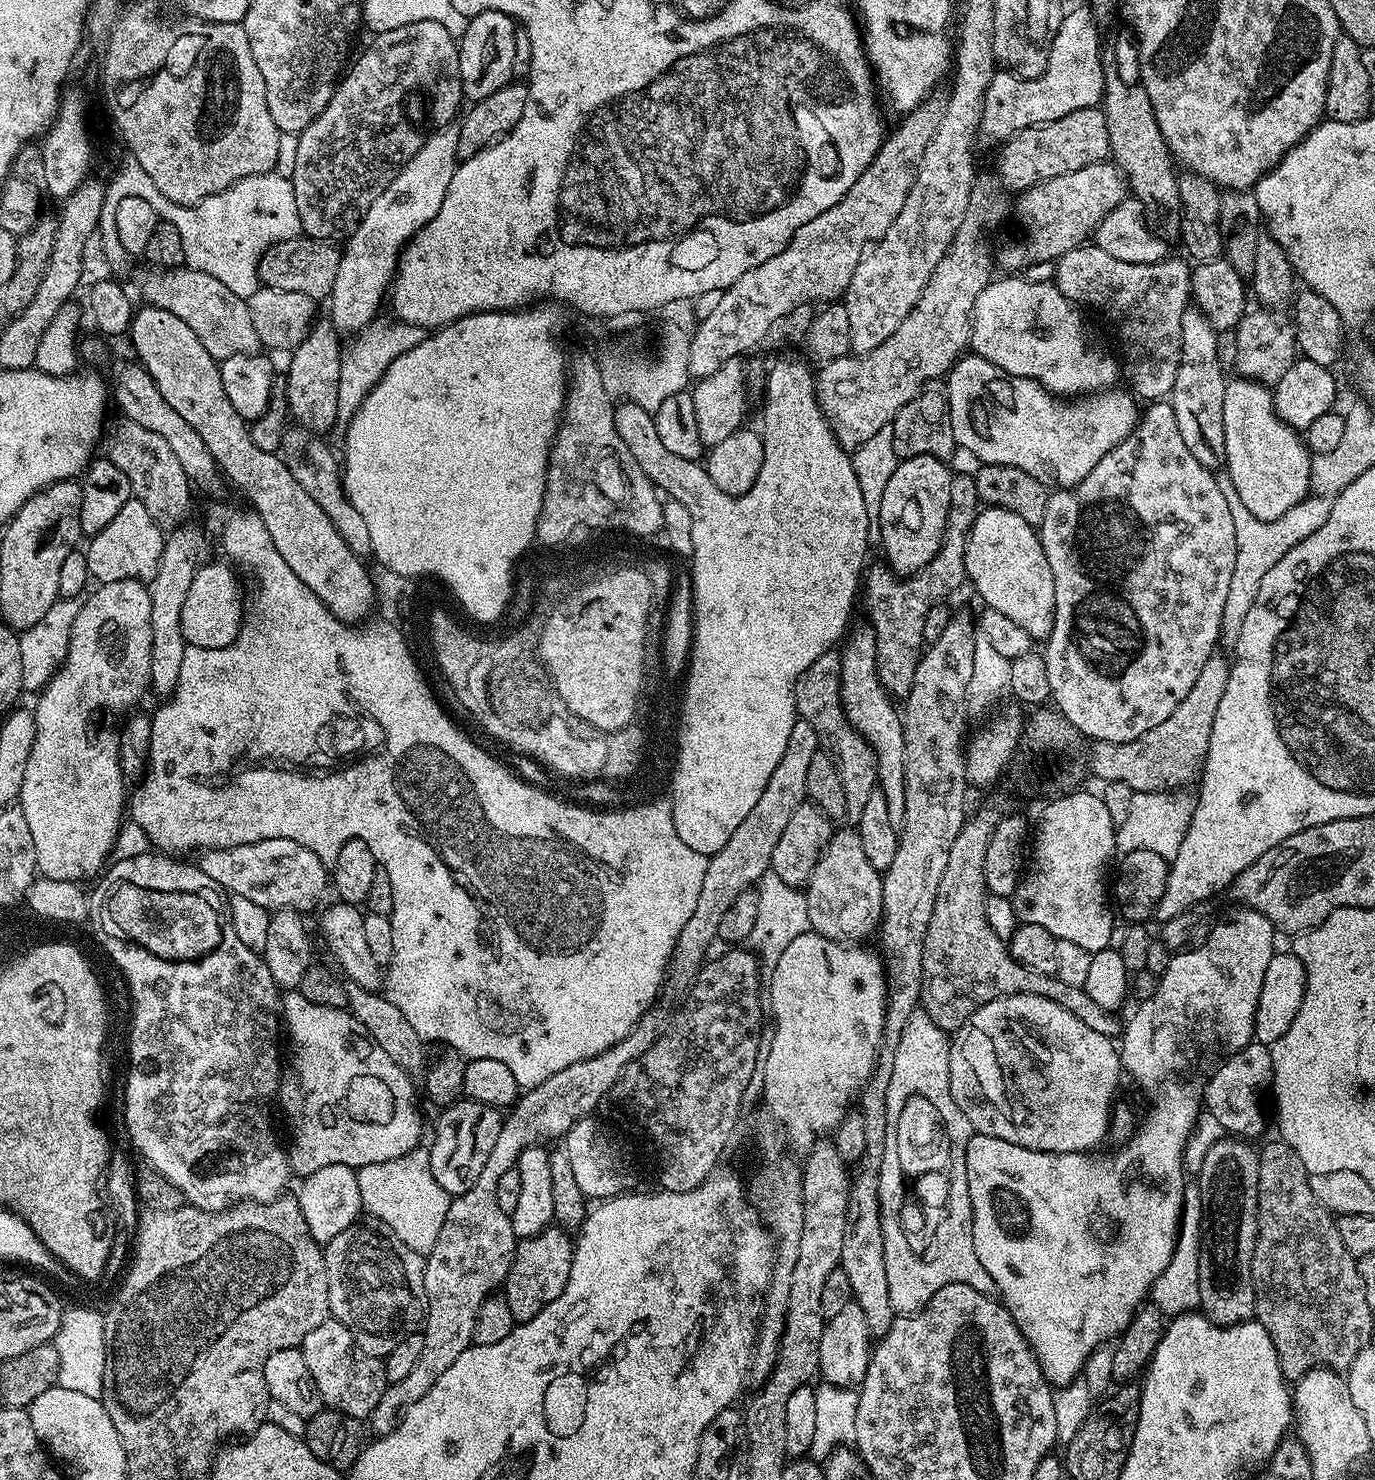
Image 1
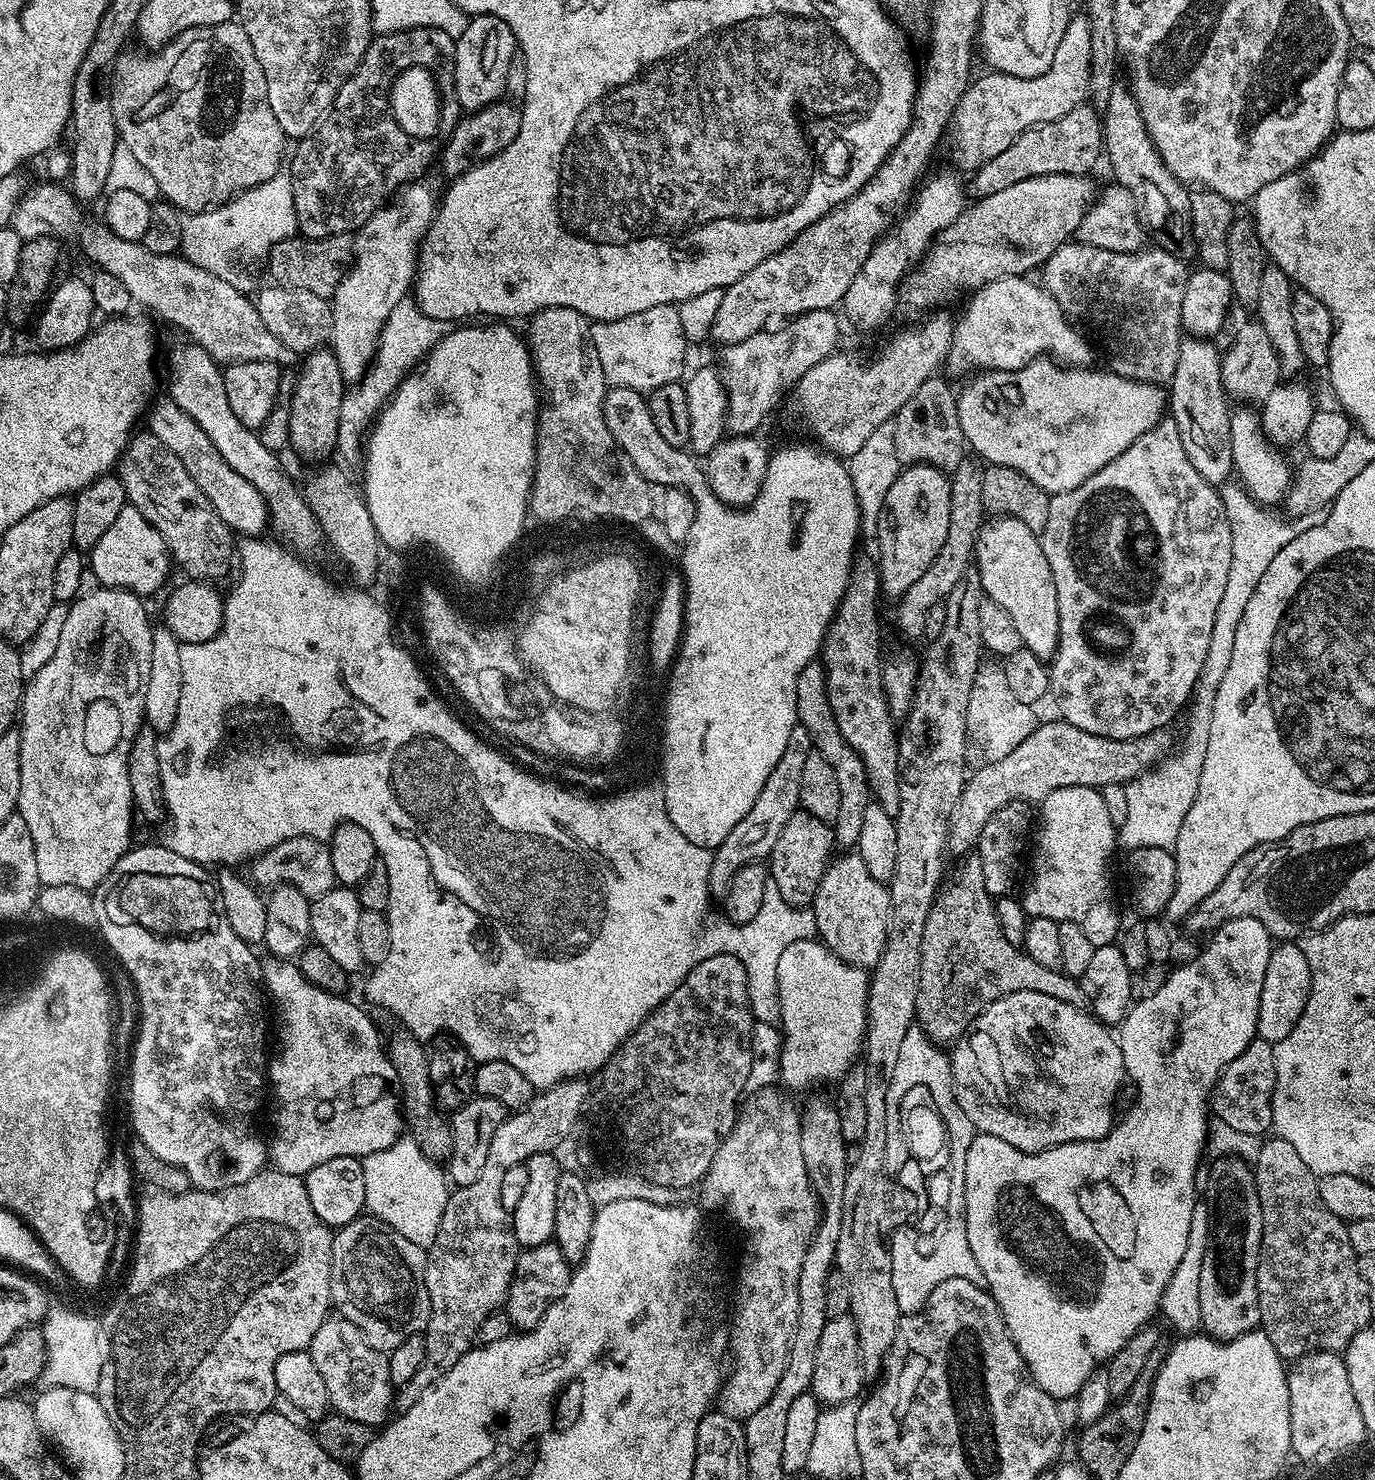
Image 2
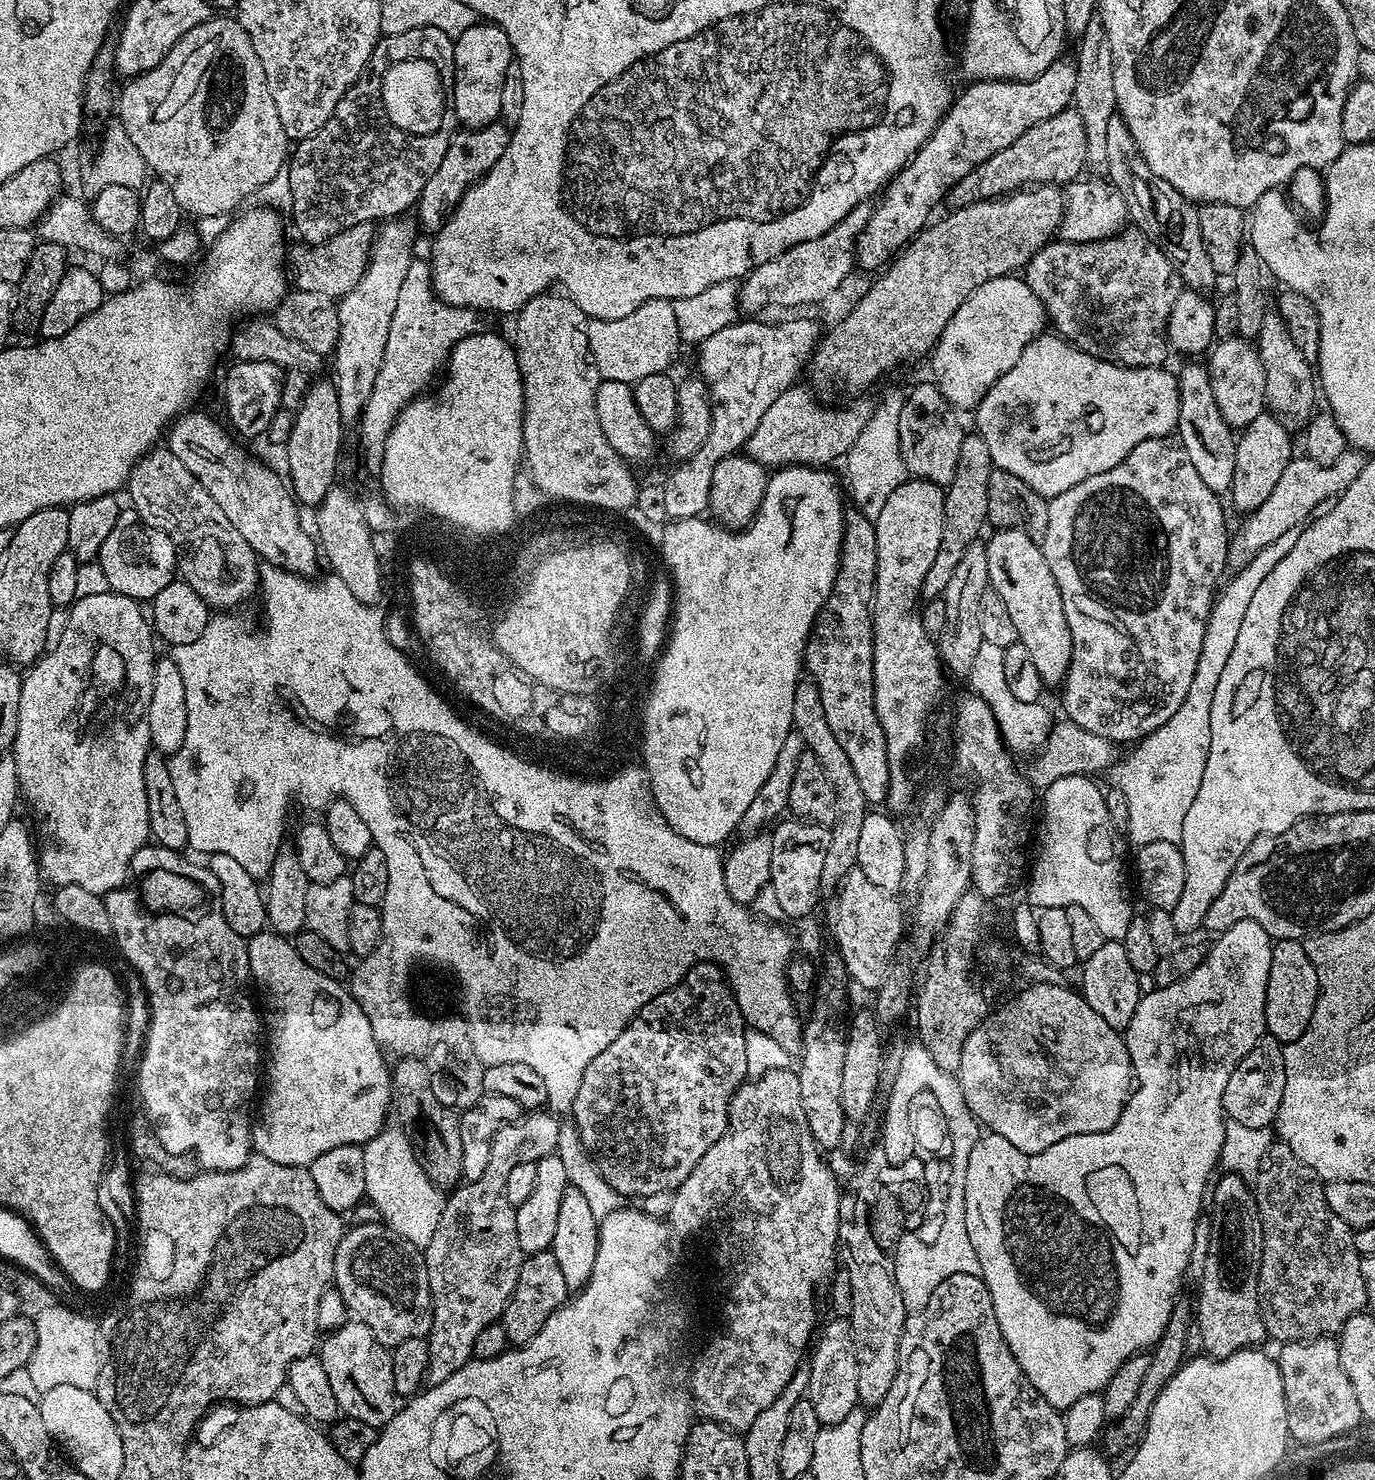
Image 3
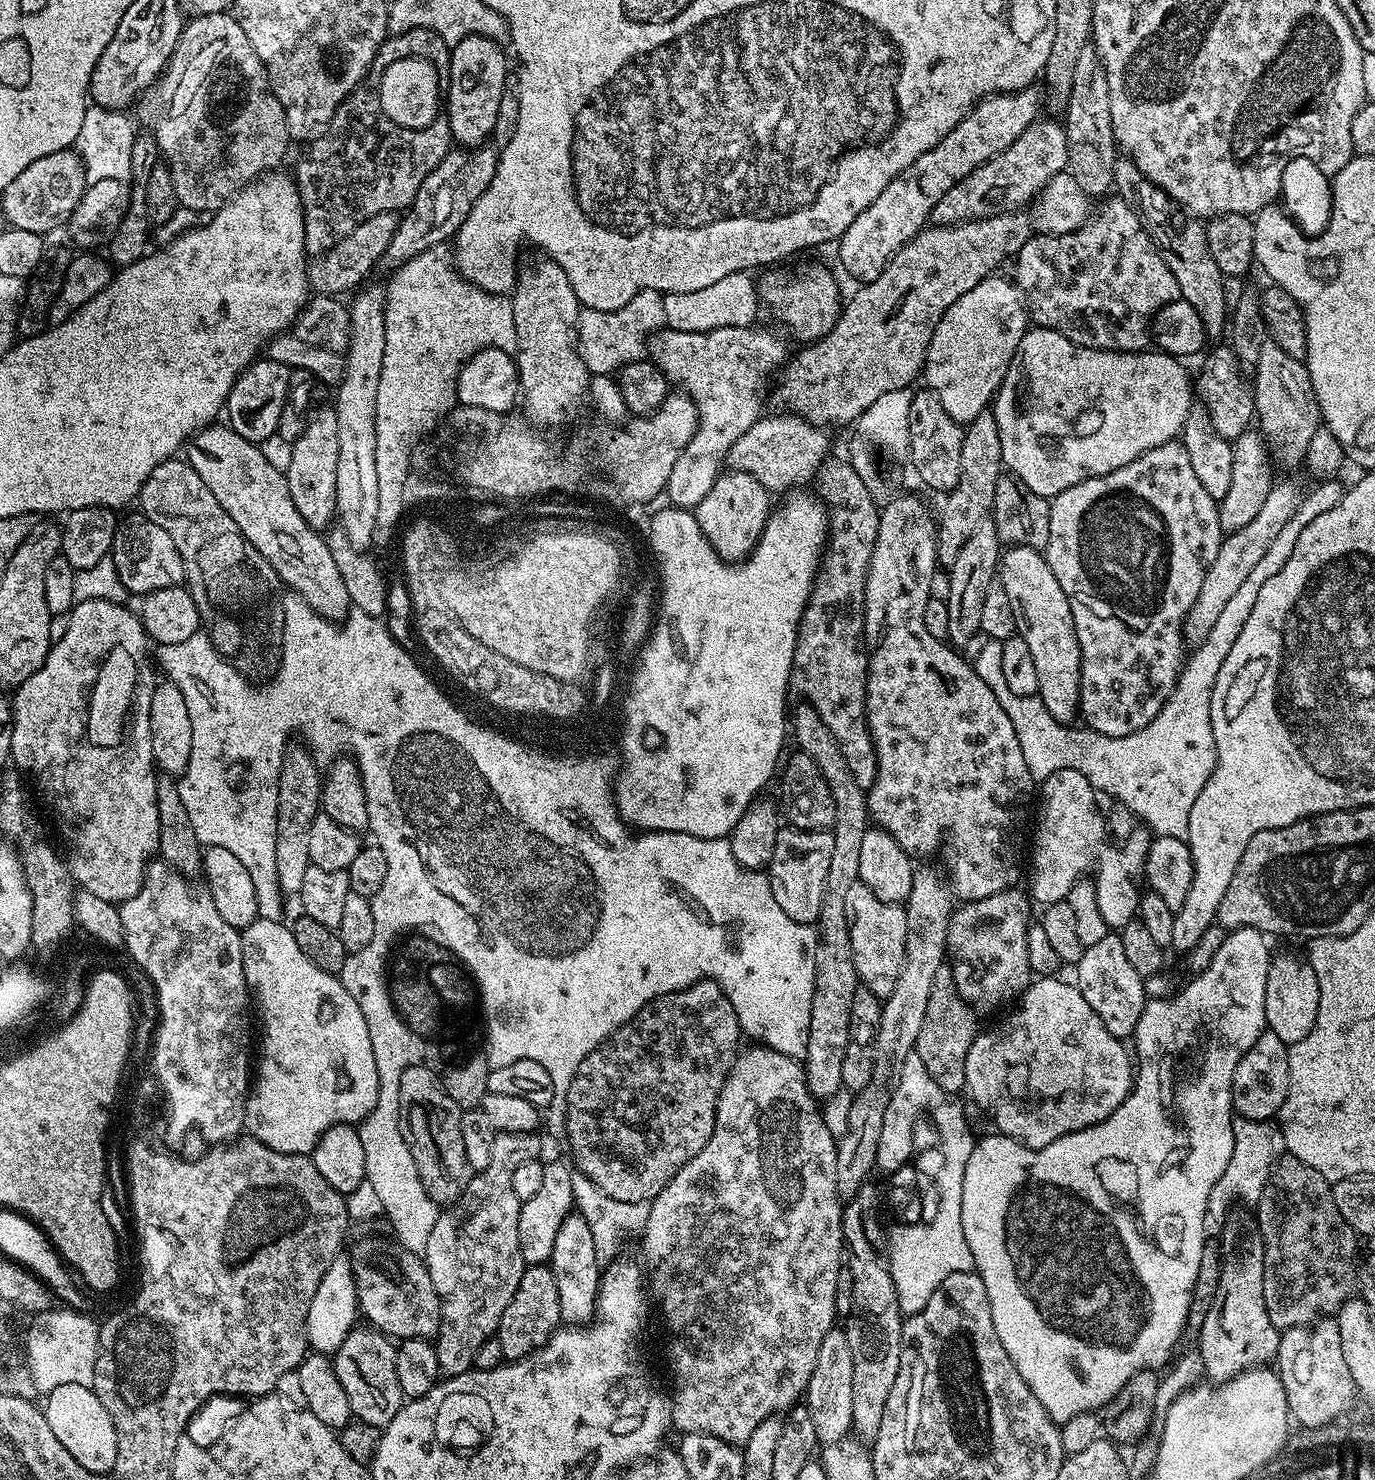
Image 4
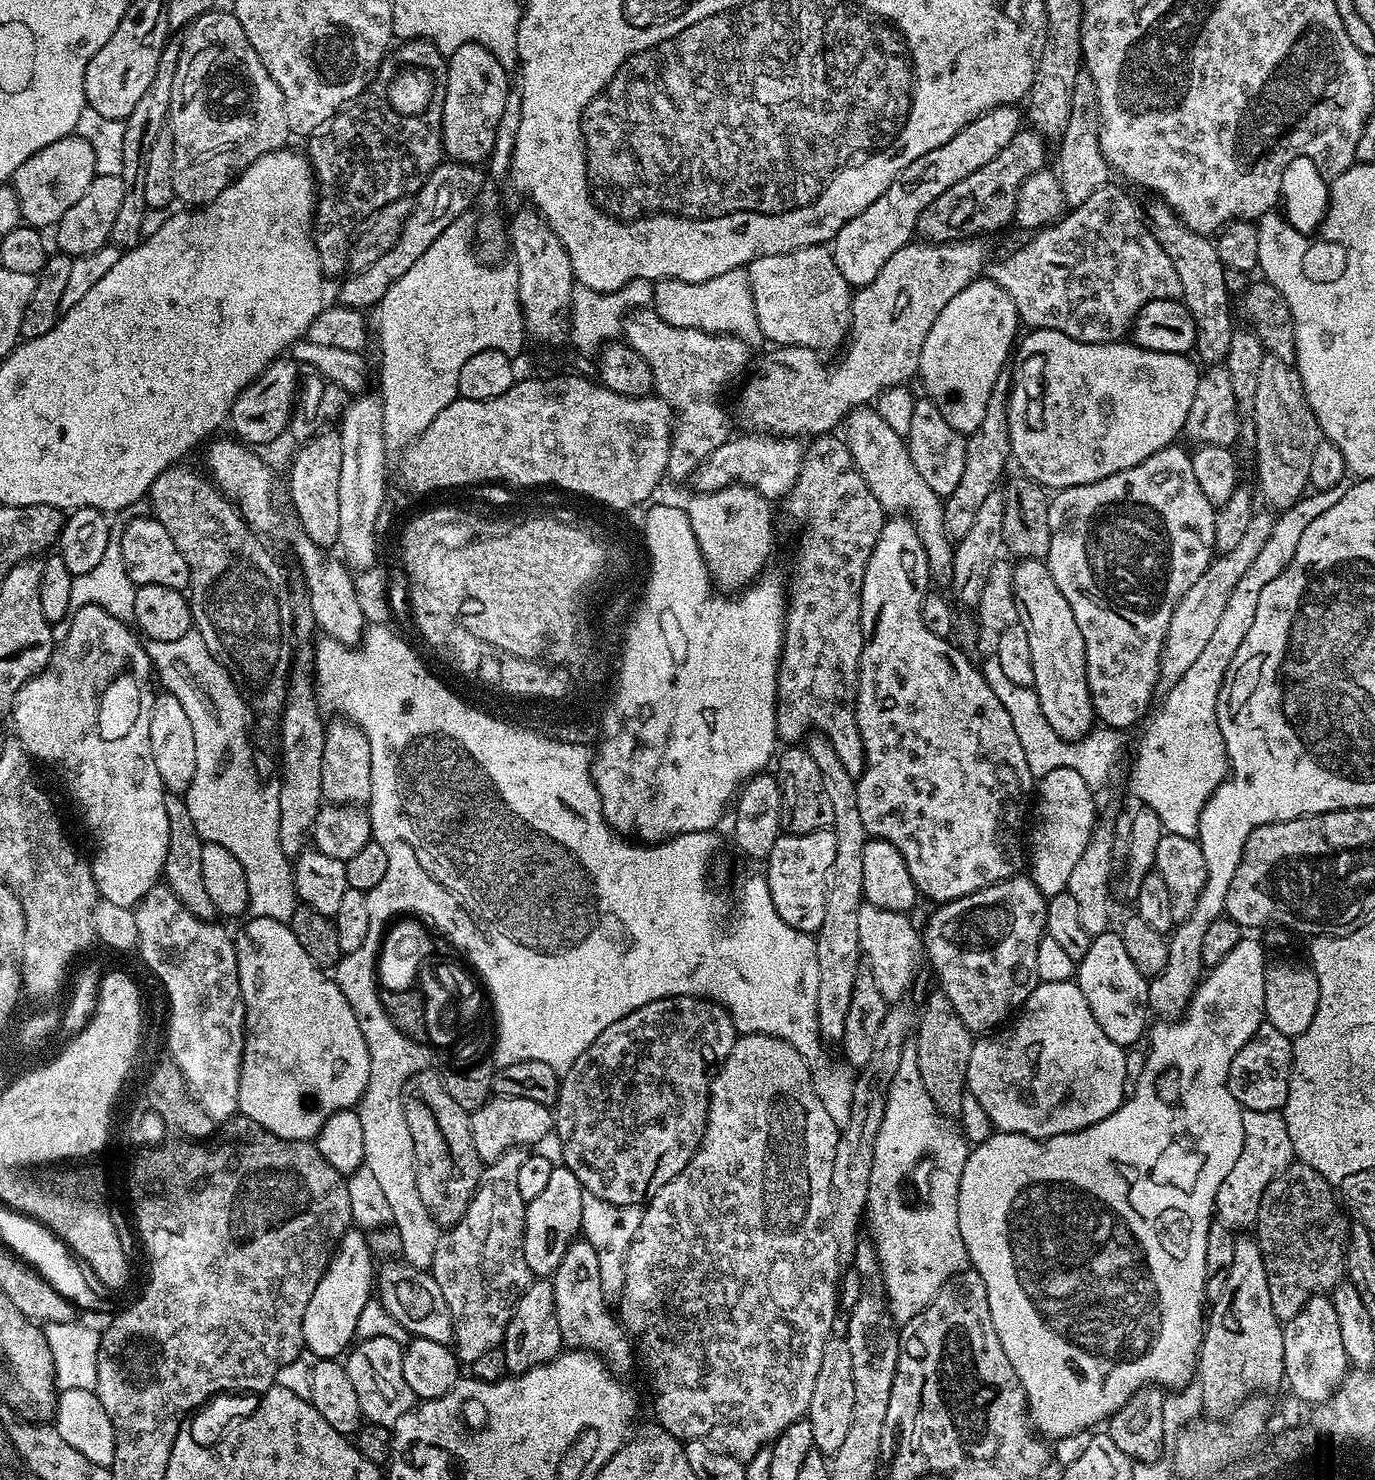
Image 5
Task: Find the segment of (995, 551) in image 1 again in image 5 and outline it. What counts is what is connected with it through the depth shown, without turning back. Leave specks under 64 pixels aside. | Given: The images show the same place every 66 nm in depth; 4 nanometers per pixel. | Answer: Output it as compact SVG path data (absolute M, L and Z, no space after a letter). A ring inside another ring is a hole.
M1022 560L1013 567L1014 602L1018 606L1019 624L1030 637L1030 659L1034 662L1034 682L1032 687L1038 694L1038 702L1042 702L1042 714L1046 714L1046 722L1054 726L1054 730L1064 740L1081 740L1087 736L1097 723L1096 711L1090 698L1090 686L1086 664L1086 642L1082 638L1082 630L1078 630L1078 622L1074 622L1074 610L1070 610L1070 602L1058 590L1058 582L1050 574L1044 560Z

